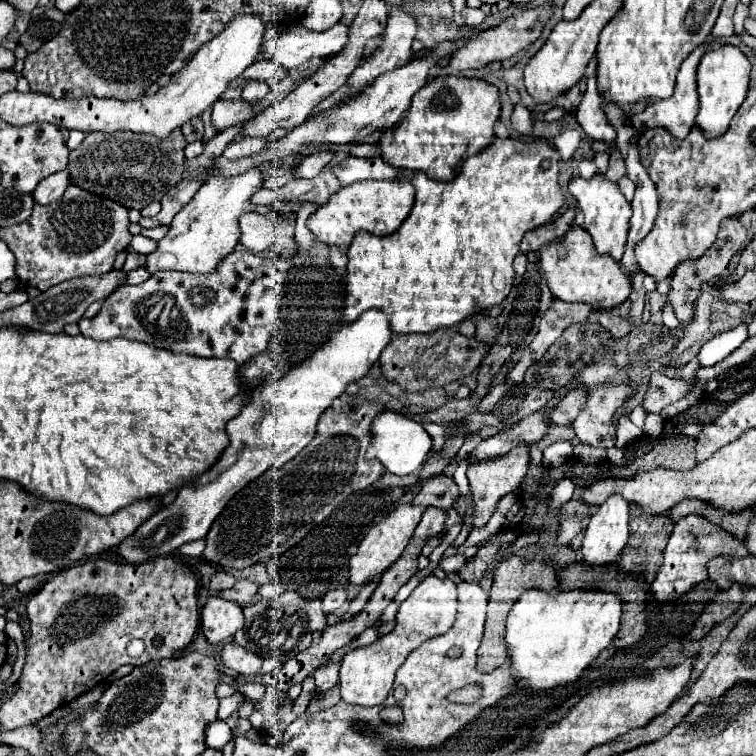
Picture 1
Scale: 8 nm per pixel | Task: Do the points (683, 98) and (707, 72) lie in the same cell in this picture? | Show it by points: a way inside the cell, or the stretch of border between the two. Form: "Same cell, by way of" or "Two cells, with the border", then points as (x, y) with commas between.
Two cells, with the border (694, 126), (698, 108), (696, 75), (698, 65), (700, 64), (701, 58), (705, 55), (705, 52)

